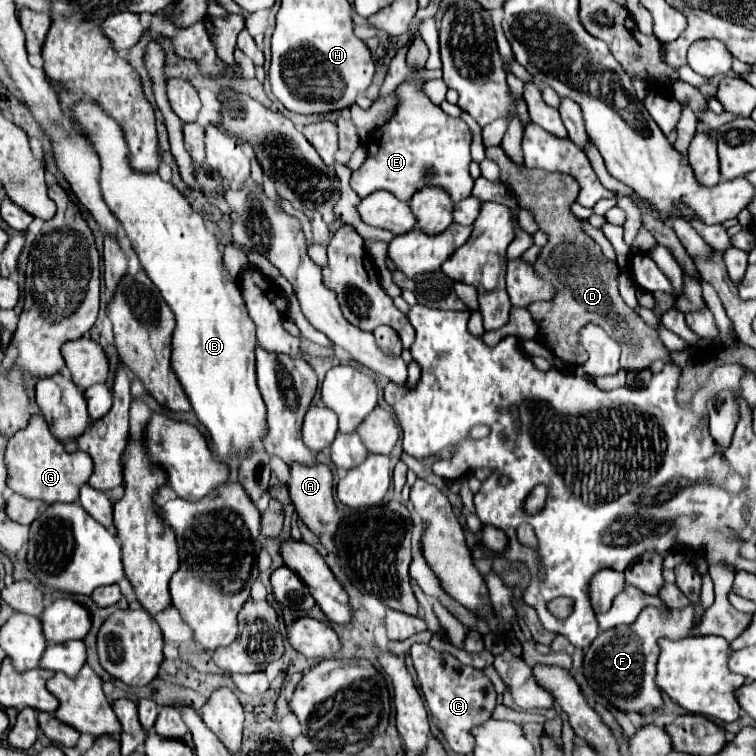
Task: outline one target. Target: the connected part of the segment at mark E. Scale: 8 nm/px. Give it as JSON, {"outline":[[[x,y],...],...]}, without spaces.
{"outline":[[[401,83],[397,87],[401,99],[397,113],[367,139],[367,159],[351,175],[351,189],[361,199],[373,191],[385,189],[401,201],[411,201],[413,193],[427,185],[447,189],[455,203],[469,197],[473,189],[469,175],[471,131],[463,119],[449,117],[441,107],[431,103],[429,97],[419,93],[419,85],[421,83]]]}

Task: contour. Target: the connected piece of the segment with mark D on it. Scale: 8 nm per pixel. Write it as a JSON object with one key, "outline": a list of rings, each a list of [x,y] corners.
{"outline":[[[489,147],[487,159],[499,165],[501,183],[513,193],[521,209],[533,213],[535,223],[549,237],[533,267],[541,279],[549,281],[555,287],[555,297],[549,301],[533,301],[527,307],[537,323],[539,343],[547,347],[557,359],[569,365],[581,365],[583,361],[587,361],[587,353],[577,343],[577,327],[583,327],[585,323],[597,323],[613,333],[613,337],[621,343],[623,369],[641,371],[649,367],[655,359],[667,361],[669,351],[659,341],[657,331],[643,323],[643,319],[621,299],[615,285],[619,267],[603,257],[599,245],[583,231],[581,221],[569,211],[569,205],[579,195],[579,183],[575,183],[565,173],[551,173],[543,169],[515,165],[501,147]]]}

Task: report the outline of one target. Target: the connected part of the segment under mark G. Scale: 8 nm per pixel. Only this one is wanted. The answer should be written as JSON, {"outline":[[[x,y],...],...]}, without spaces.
{"outline":[[[33,415],[29,425],[15,433],[15,437],[7,443],[5,451],[5,465],[7,465],[7,487],[13,489],[17,495],[39,499],[45,503],[71,503],[79,497],[79,487],[87,483],[91,475],[93,461],[83,451],[67,453],[63,443],[49,431],[45,417]]]}

